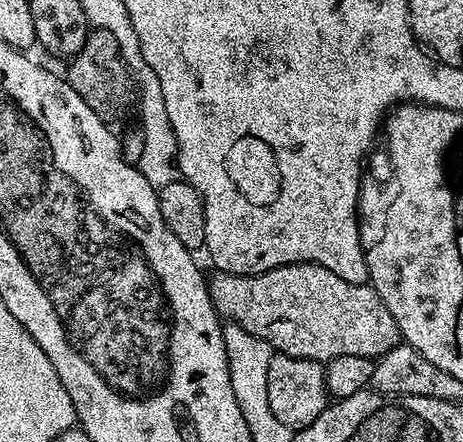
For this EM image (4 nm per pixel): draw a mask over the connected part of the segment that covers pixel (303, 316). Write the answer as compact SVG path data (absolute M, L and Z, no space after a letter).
M279 264L274 270L253 276L239 276L219 270L213 273L213 276L207 277L208 293L217 316L242 326L242 330L250 330L254 338L262 338L262 342L266 342L281 356L321 362L342 358L342 354L379 358L402 343L394 314L386 310L386 302L378 298L371 283L346 282L346 278L338 278L334 270L326 270L326 266L321 264Z

